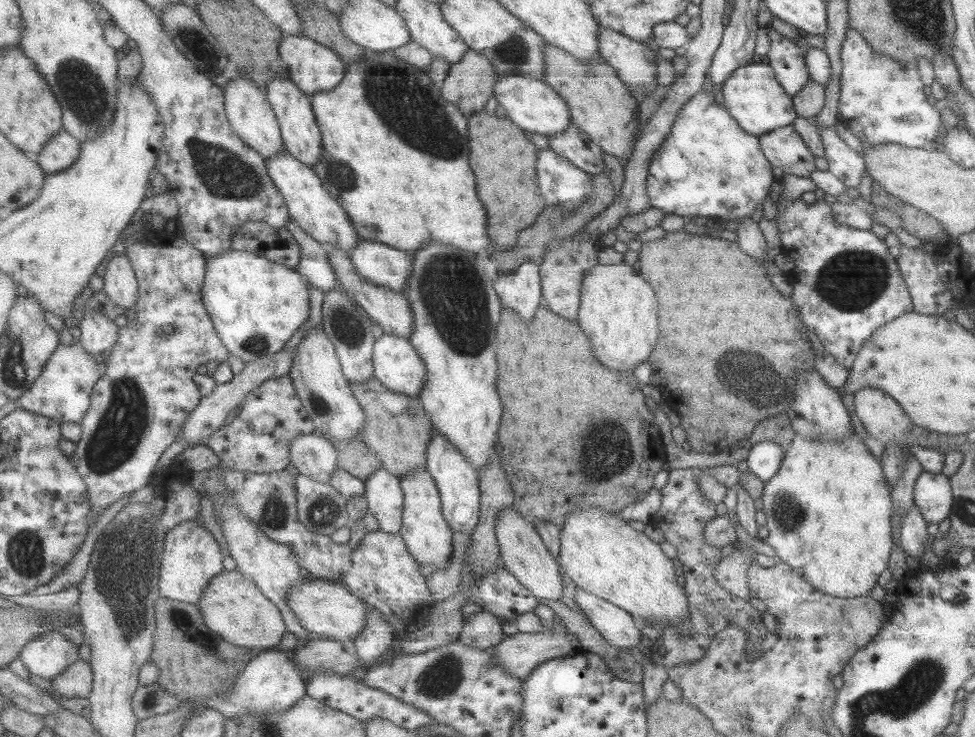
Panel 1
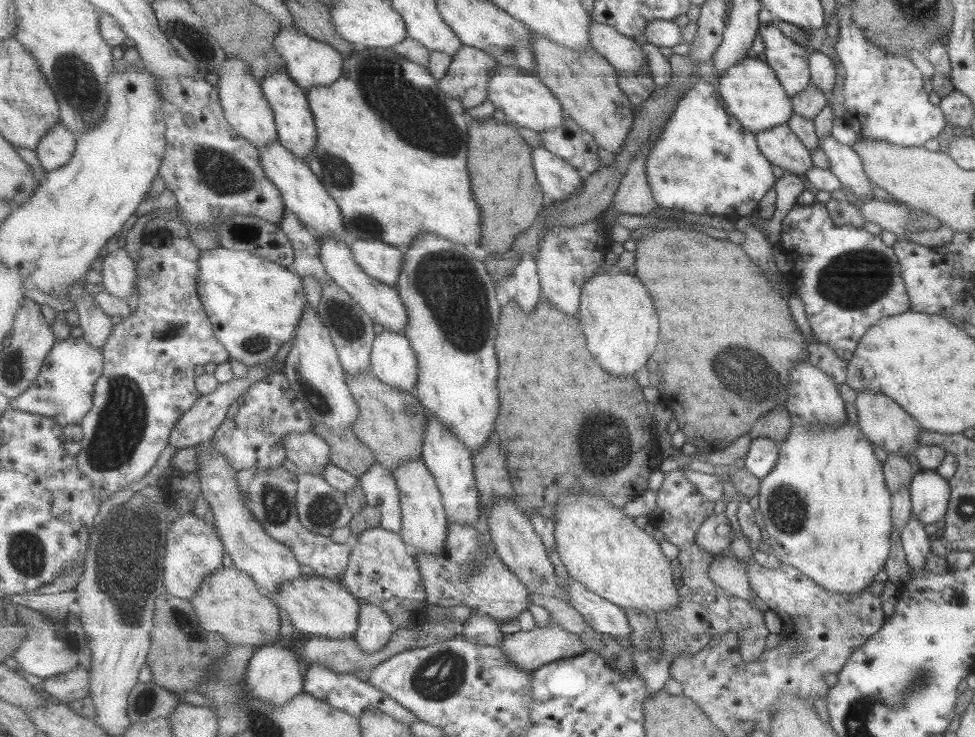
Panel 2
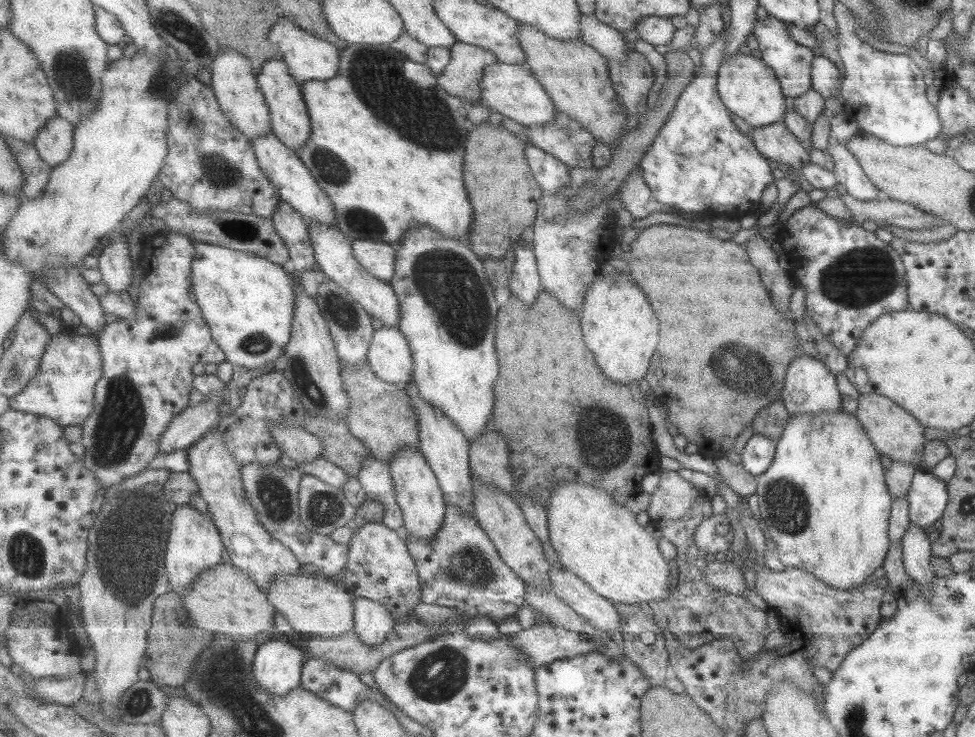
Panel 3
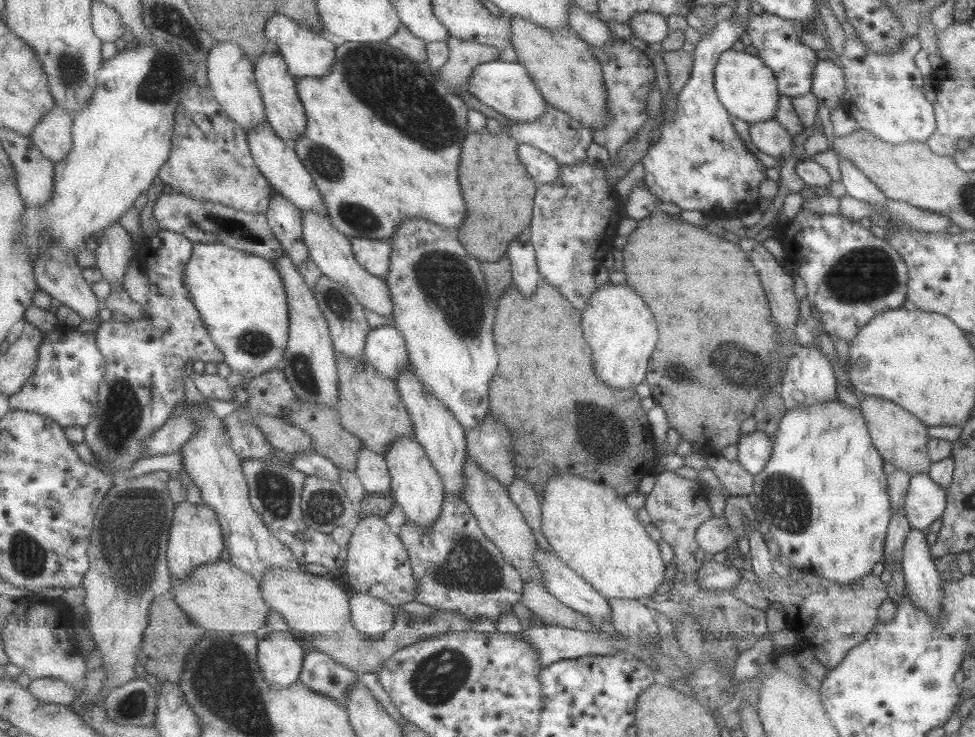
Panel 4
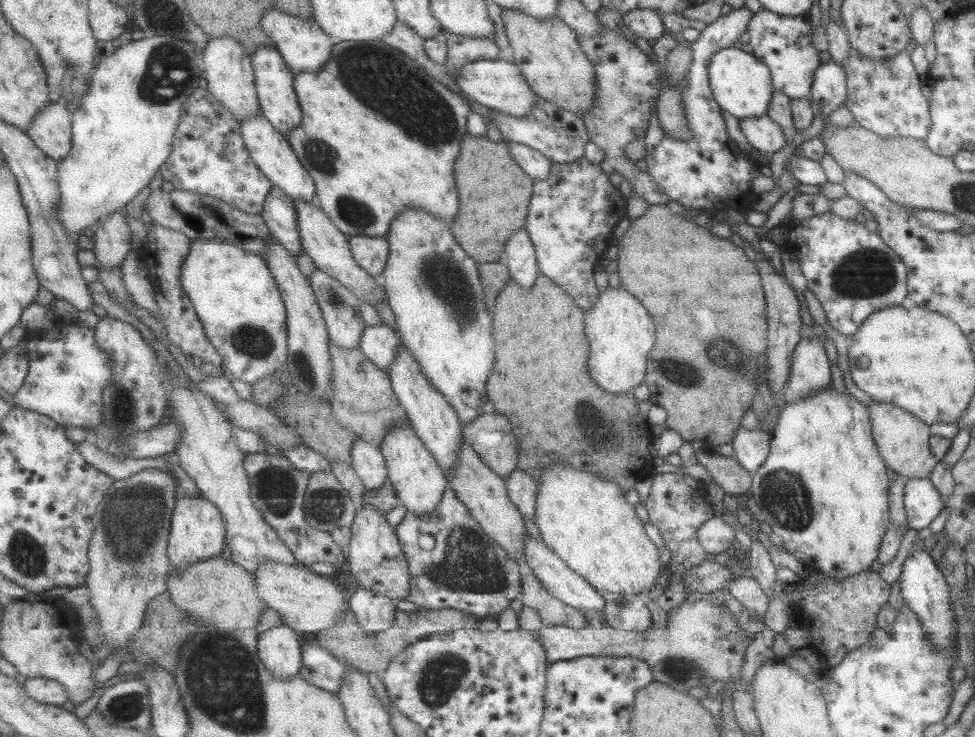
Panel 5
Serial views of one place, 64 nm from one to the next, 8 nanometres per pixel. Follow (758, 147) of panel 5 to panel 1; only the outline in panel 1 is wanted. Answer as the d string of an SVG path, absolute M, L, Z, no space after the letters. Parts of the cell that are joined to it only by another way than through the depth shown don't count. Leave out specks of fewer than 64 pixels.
M792 125L761 134L758 140L759 149L769 165L781 169L783 174L808 177L811 172L815 172L814 156Z

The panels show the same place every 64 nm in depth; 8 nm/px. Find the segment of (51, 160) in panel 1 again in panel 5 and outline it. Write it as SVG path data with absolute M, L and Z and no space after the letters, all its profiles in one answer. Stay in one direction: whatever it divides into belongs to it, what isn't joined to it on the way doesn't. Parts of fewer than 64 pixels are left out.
M53 102L41 110L39 116L35 116L35 122L27 134L40 150L62 161L74 146L73 114L64 102Z

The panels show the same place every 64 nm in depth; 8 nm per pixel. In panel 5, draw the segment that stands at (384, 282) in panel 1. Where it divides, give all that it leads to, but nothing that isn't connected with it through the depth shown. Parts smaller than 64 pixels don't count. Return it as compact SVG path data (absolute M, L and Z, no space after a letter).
M349 236L355 260L369 274L380 277L386 269L391 254L389 241L385 237Z

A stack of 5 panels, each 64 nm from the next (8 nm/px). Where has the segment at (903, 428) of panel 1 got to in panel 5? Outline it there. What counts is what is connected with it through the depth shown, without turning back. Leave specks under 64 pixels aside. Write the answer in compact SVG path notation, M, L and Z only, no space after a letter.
M872 400L865 407L868 408L872 437L884 465L893 470L898 476L904 476L907 480L911 478L928 478L933 467L939 461L930 451L928 443L930 437L929 425L915 418L906 410L888 402Z

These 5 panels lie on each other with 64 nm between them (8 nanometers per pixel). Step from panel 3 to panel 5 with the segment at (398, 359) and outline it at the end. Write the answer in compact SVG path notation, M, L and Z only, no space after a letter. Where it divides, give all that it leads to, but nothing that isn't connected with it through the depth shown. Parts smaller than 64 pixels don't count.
M385 324L367 325L360 340L362 352L387 372L401 345L403 340L400 333Z

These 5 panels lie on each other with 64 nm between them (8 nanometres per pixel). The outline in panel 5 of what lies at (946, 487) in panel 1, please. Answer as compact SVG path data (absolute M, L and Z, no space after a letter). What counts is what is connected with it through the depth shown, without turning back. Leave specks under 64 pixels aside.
M928 478L908 479L904 486L903 500L907 528L921 530L929 523L942 518L945 506L939 493Z

